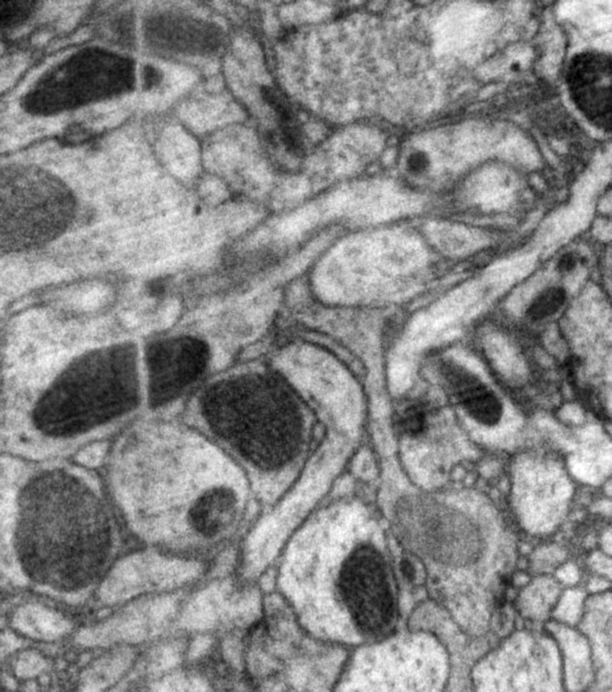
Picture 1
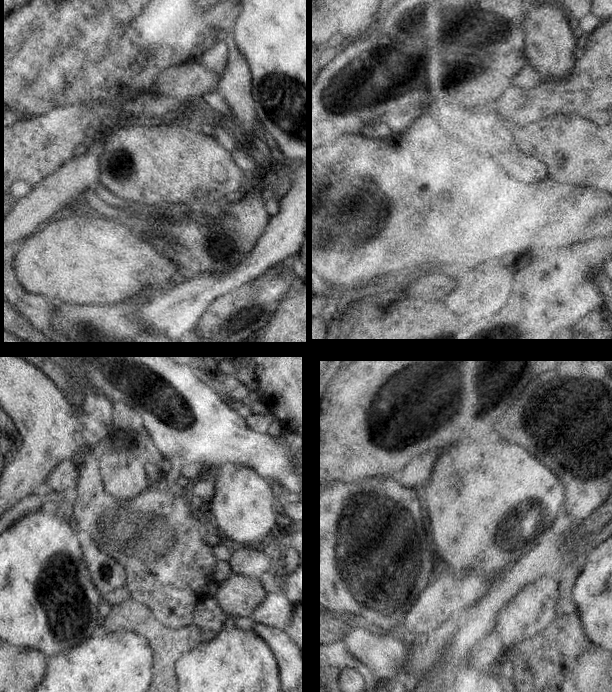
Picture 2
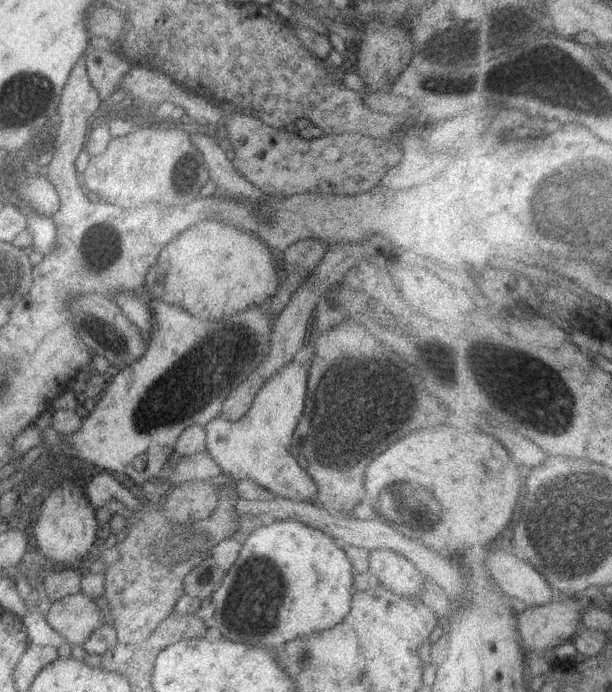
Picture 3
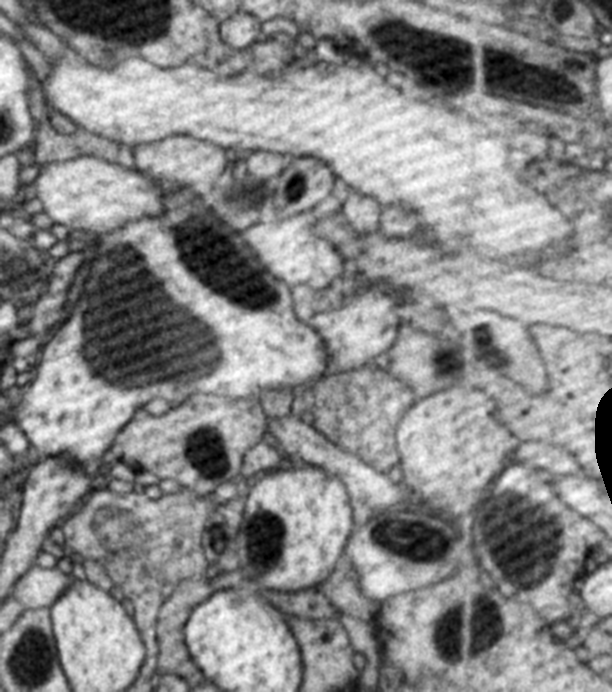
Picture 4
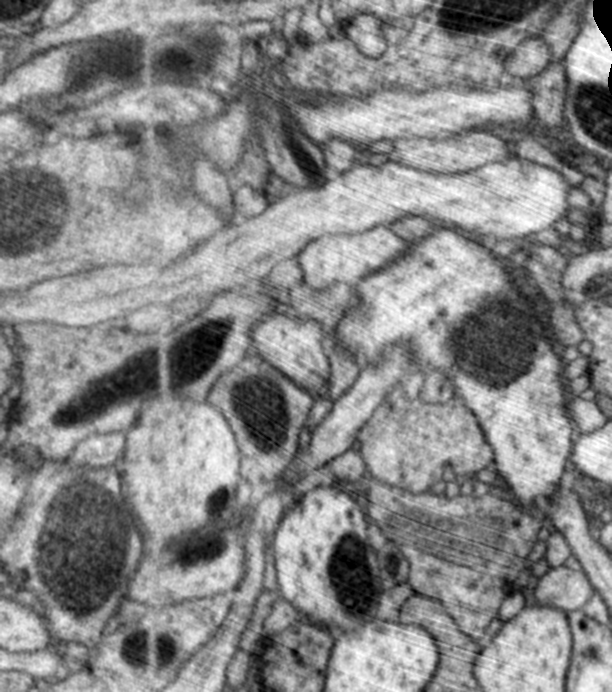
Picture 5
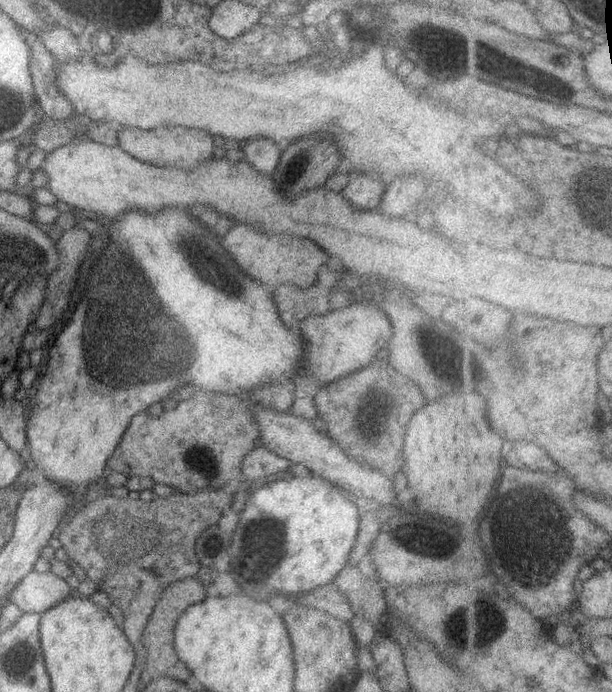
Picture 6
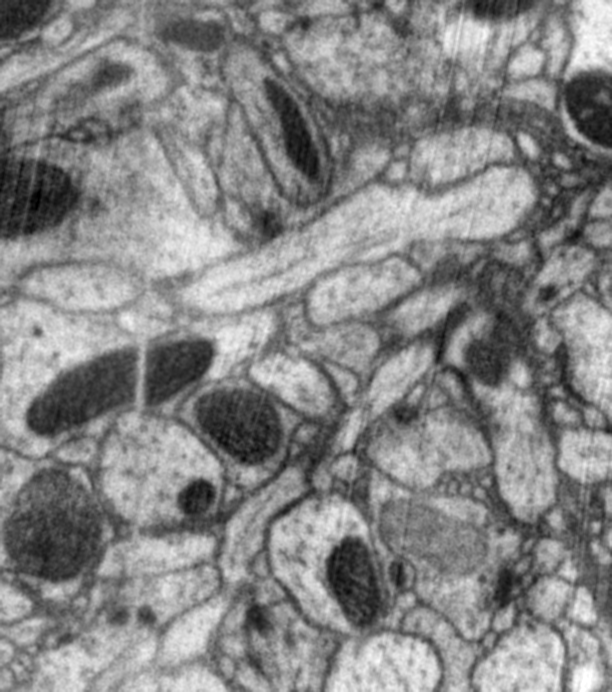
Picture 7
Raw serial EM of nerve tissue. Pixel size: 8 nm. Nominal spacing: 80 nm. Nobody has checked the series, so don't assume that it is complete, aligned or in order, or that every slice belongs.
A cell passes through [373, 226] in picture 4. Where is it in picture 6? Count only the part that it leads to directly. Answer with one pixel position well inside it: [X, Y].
[365, 192]

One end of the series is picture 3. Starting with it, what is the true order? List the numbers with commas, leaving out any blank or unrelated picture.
3, 2, 1, 7, 5, 6, 4

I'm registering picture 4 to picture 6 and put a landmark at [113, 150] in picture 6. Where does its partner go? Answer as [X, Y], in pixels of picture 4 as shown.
[120, 166]

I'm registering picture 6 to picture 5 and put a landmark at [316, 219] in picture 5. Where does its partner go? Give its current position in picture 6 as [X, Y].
[293, 218]

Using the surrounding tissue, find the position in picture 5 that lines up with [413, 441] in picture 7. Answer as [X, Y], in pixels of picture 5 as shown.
[409, 440]

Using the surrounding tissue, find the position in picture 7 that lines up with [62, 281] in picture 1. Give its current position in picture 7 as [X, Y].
[63, 266]

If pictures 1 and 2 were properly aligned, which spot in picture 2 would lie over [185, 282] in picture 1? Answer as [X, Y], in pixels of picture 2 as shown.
[511, 263]

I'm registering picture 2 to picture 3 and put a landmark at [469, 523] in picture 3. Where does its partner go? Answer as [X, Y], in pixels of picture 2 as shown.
[466, 549]

